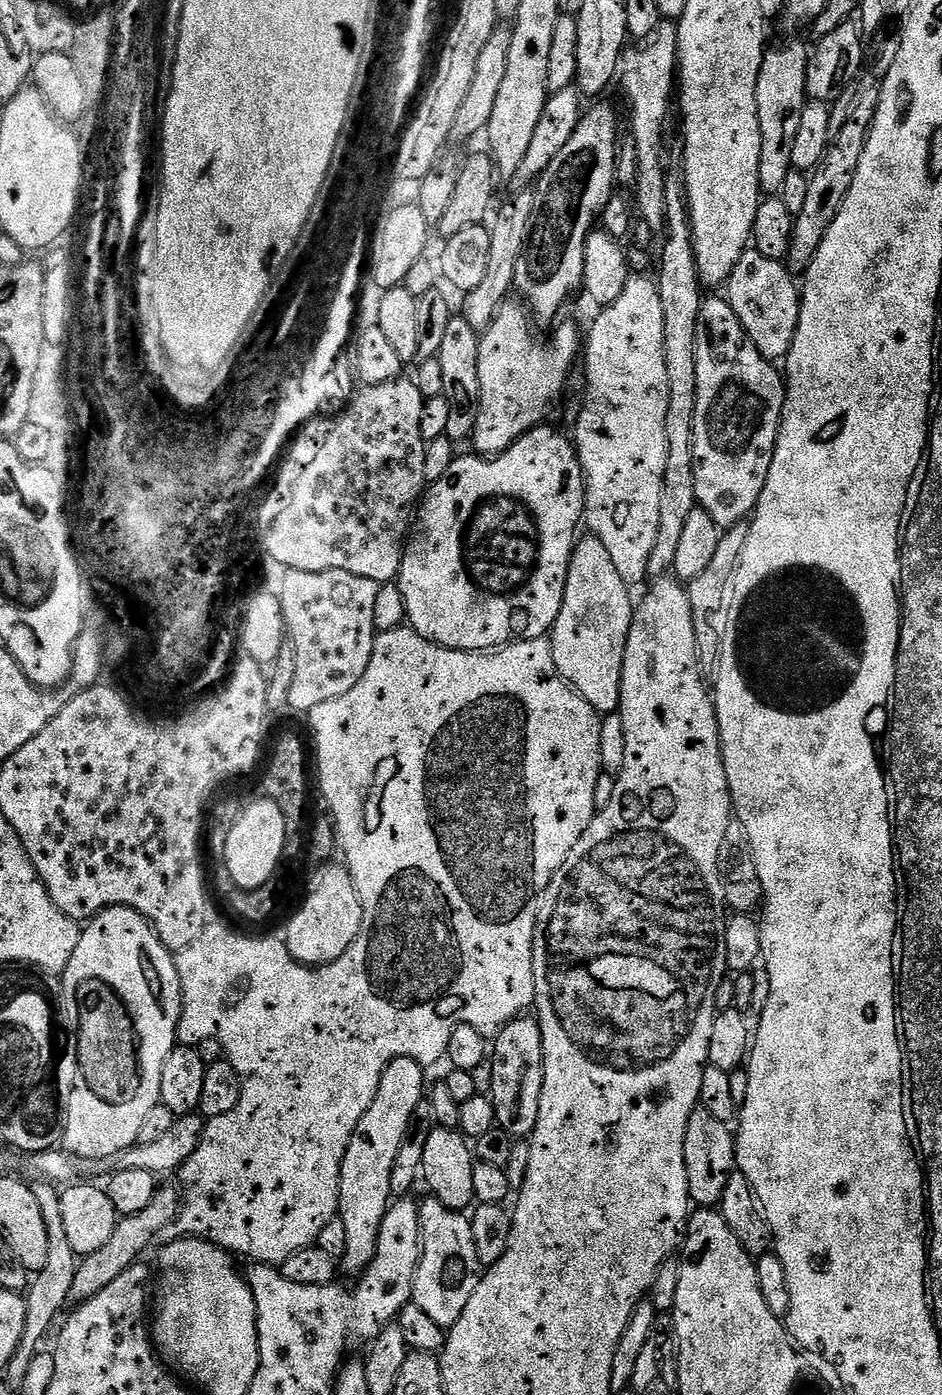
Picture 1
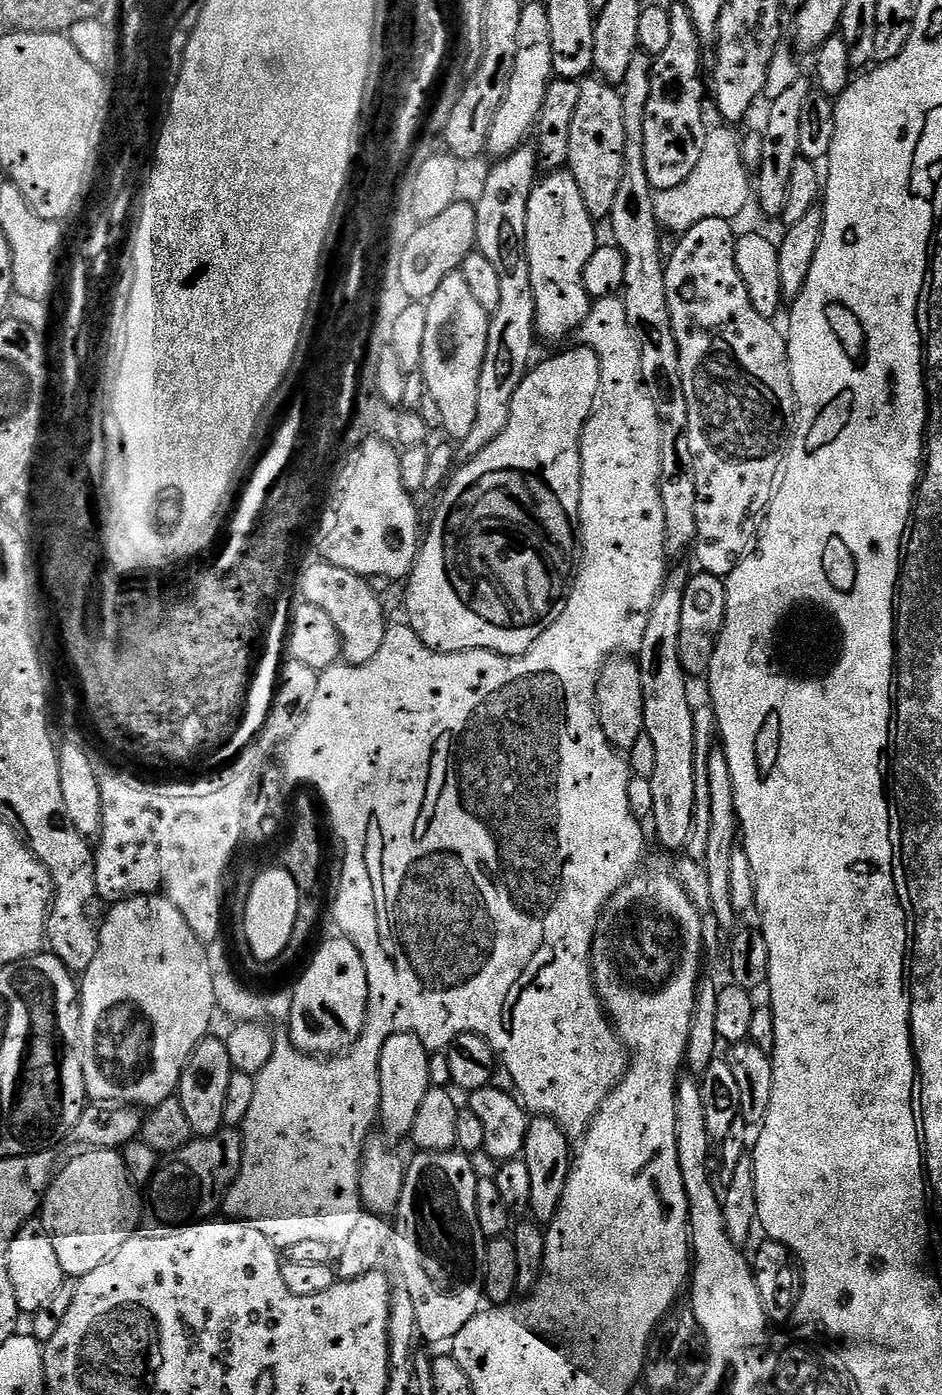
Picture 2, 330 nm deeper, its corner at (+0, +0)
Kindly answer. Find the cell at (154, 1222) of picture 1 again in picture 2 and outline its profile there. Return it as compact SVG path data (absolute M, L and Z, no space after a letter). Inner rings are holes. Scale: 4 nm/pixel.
M225 1126L213 1136L201 1136L193 1138L186 1146L182 1146L177 1152L167 1153L157 1163L156 1172L152 1175L152 1181L146 1186L146 1212L157 1220L157 1225L169 1228L178 1228L182 1224L195 1224L201 1220L215 1217L221 1211L222 1201L228 1195L229 1186L235 1182L236 1175L240 1173L242 1162L242 1150L244 1142L241 1133L235 1127Z

